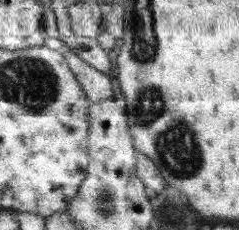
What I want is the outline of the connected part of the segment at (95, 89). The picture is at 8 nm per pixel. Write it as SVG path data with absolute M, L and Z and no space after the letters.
M65 48L63 54L67 57L72 72L83 85L84 91L87 92L90 103L102 102L114 96L111 74L97 70L72 49Z

